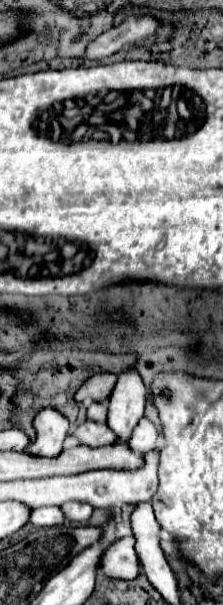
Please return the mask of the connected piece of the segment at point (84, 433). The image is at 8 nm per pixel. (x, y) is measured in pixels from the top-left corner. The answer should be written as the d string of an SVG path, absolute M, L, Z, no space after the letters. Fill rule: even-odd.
M91 419L81 423L73 435L79 437L81 443L89 443L89 447L101 447L117 441L117 435L109 429L107 423L97 423Z

